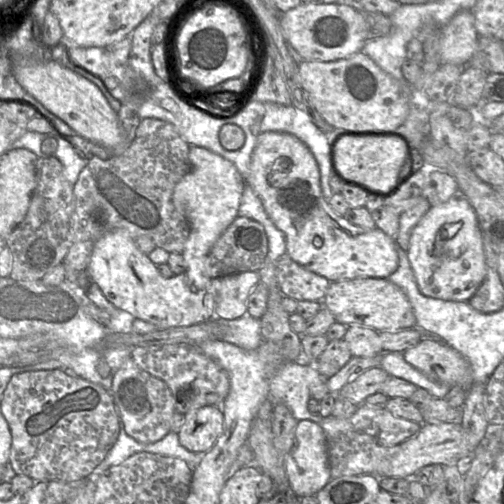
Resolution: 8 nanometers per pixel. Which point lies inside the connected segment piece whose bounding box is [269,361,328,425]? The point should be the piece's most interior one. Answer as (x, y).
(290, 384)

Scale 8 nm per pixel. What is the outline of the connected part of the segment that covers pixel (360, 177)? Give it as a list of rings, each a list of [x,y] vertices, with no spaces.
[[[346,136],[336,144],[334,159],[342,176],[361,183],[370,191],[382,194],[395,184],[405,152],[405,143],[397,137]]]

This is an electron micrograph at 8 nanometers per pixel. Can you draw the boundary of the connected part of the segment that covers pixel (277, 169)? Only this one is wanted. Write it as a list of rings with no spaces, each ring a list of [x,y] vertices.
[[[269,131],[258,136],[247,178],[265,212],[286,239],[286,254],[329,282],[356,278],[387,279],[399,264],[395,239],[380,229],[356,226],[335,213],[323,197],[317,162],[297,137]]]

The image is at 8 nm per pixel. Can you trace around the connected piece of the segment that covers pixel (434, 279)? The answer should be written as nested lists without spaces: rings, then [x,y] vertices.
[[[459,193],[443,204],[430,207],[412,230],[406,253],[418,290],[427,297],[468,301],[487,274],[482,232],[476,212]]]

